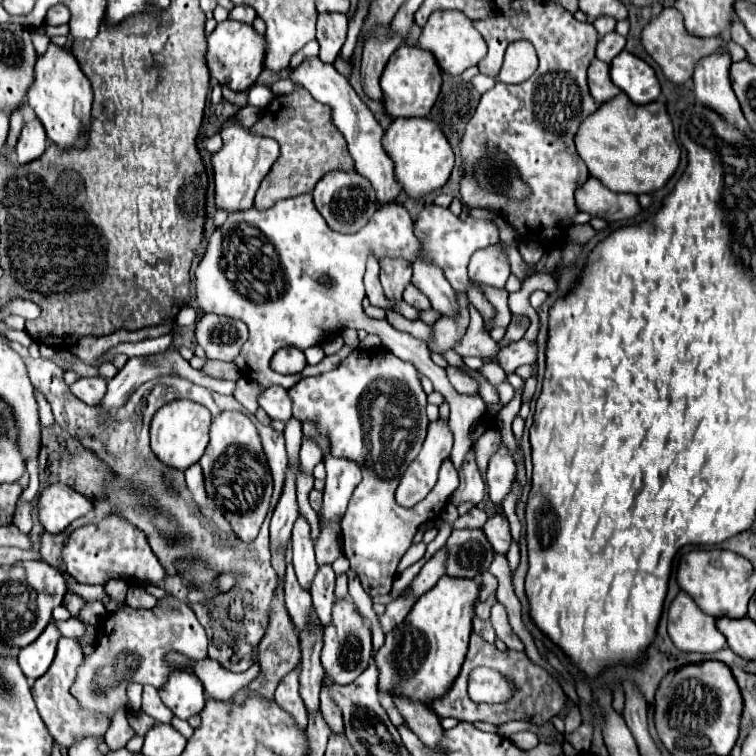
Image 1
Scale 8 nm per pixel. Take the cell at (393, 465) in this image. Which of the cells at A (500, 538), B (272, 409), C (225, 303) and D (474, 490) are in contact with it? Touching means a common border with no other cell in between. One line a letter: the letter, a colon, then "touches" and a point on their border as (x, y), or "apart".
A: apart
B: touches (291, 402)
C: touches (403, 359)
D: touches (457, 485)

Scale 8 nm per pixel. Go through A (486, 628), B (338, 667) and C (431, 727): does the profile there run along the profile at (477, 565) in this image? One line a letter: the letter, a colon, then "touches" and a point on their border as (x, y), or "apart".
A: apart
B: apart
C: apart

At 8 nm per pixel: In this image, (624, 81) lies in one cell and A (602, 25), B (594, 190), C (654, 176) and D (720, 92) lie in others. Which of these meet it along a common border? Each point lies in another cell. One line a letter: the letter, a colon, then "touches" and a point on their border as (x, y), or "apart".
A: apart
B: apart
C: touches (634, 102)
D: apart

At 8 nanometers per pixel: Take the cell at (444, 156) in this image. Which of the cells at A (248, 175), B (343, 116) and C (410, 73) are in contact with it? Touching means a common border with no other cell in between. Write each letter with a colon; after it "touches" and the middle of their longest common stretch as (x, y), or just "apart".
A: apart
B: touches (391, 160)
C: touches (411, 117)

